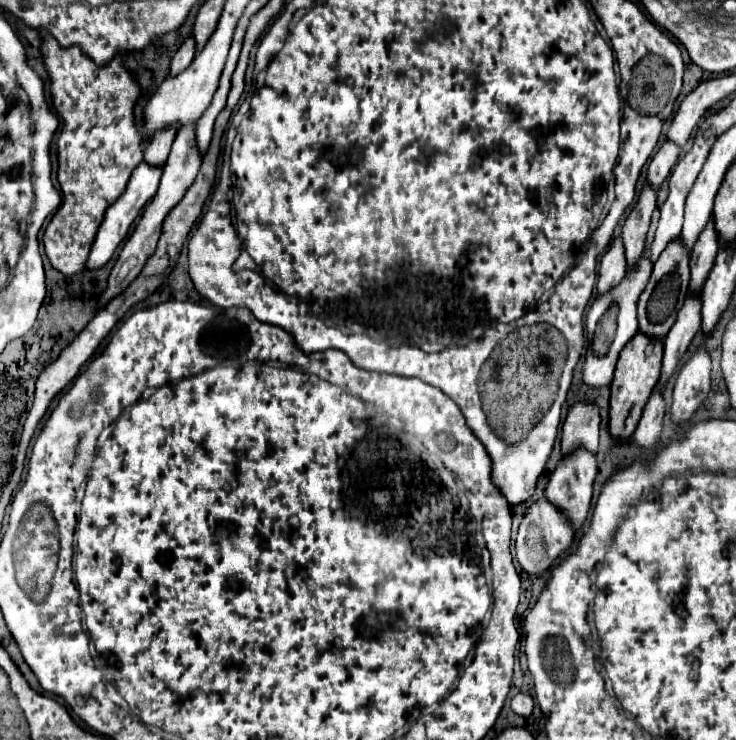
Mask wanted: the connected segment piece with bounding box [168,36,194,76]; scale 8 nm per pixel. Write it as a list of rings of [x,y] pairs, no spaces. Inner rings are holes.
[[[188,36],[184,40],[184,44],[178,48],[178,52],[174,54],[174,58],[170,62],[168,76],[178,76],[180,72],[184,72],[190,66],[192,58],[194,58],[194,40],[192,40],[192,36]]]

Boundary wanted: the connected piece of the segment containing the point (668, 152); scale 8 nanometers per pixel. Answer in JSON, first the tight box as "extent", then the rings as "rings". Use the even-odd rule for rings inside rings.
{"extent":[648,140,680,190],"rings":[[[668,140],[658,148],[658,152],[654,154],[650,166],[648,166],[648,184],[652,186],[652,190],[660,190],[662,182],[670,176],[672,168],[678,162],[678,154],[680,148],[676,148],[676,144],[668,144]]]}

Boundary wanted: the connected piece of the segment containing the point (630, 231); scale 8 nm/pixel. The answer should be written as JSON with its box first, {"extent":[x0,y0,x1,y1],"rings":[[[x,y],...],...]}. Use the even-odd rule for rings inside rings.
{"extent":[622,184,656,272],"rings":[[[646,184],[636,208],[628,214],[624,228],[622,228],[622,242],[624,242],[624,256],[626,256],[628,272],[638,264],[638,260],[644,254],[646,232],[648,232],[654,210],[656,210],[656,194],[648,192],[648,184]]]}

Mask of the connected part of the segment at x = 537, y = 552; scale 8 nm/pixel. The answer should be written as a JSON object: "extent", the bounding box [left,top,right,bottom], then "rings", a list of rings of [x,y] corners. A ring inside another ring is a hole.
{"extent":[516,500,572,576],"rings":[[[540,500],[532,504],[520,524],[518,538],[516,538],[516,558],[522,570],[530,576],[542,576],[558,556],[562,556],[572,546],[572,528],[568,528],[568,522],[560,512],[548,504],[548,500]]]}

